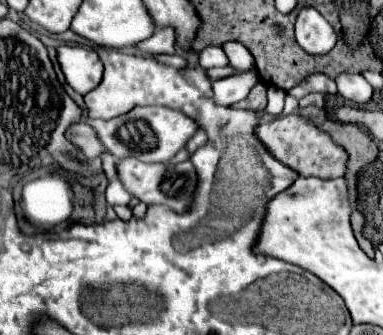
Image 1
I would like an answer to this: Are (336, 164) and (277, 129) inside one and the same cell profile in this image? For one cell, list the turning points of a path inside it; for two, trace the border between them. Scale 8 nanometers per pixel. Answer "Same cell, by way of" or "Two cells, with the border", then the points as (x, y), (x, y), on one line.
Same cell, by way of (306, 151)

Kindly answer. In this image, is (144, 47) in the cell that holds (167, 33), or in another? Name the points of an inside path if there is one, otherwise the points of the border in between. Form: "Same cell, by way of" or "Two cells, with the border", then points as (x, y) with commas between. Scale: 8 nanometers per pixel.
Same cell, by way of (156, 41)

